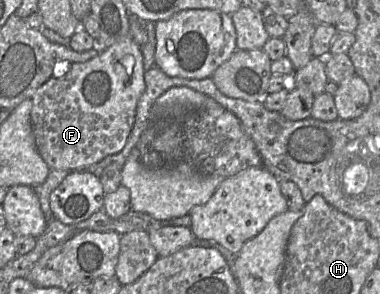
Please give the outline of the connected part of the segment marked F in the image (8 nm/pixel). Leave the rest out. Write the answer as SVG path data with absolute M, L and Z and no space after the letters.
M128 34L96 57L74 63L63 76L52 76L36 90L32 97L32 131L35 146L51 170L84 169L123 149L135 122L138 100L145 91L144 73L141 47Z

